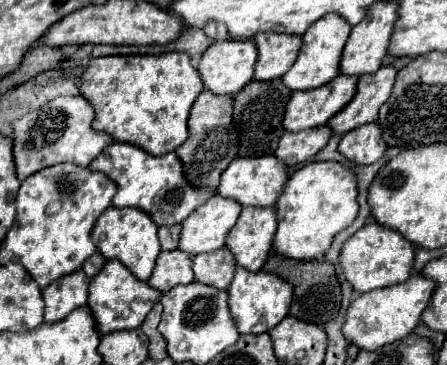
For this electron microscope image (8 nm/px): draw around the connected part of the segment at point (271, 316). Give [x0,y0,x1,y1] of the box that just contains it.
[228,268,292,334]

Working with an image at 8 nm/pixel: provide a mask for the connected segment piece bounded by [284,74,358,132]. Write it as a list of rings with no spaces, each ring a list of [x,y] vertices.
[[[340,74],[314,90],[296,90],[286,106],[284,128],[288,132],[314,128],[330,122],[356,94],[358,76]]]

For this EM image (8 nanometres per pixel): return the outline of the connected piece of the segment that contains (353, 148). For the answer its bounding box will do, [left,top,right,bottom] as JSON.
[338,124,386,164]

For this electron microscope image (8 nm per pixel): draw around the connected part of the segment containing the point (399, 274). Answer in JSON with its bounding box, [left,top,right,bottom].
[340,222,414,294]

